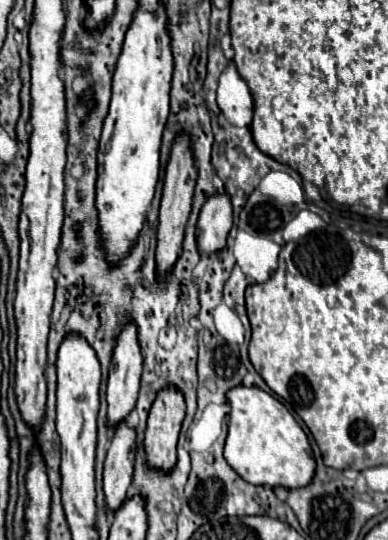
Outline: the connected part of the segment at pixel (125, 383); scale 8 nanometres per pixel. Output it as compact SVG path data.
M128 322L116 342L108 374L108 428L116 428L134 410L142 374L142 352L138 348L136 326Z

